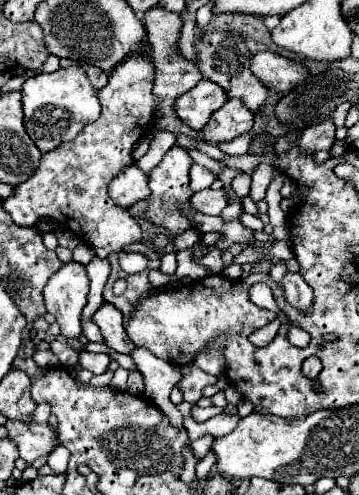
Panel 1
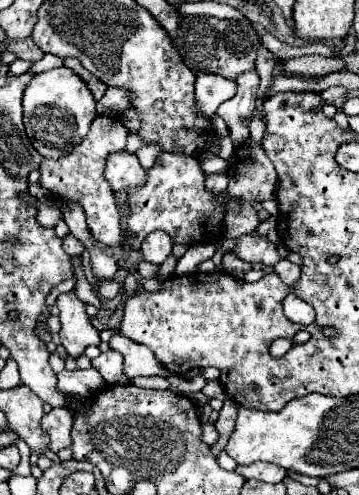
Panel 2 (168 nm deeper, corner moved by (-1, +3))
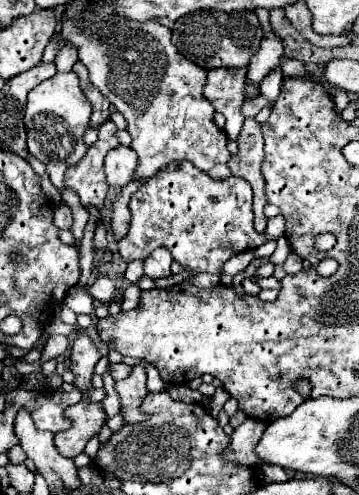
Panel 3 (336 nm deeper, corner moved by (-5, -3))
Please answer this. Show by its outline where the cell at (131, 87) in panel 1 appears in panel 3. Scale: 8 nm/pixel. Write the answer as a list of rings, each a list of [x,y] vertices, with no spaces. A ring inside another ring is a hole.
[[[106,121],[104,125],[100,125],[98,141],[92,147],[88,147],[86,157],[80,163],[76,163],[76,167],[70,167],[66,171],[66,177],[64,177],[66,187],[70,187],[72,191],[78,193],[80,203],[86,209],[90,209],[90,207],[96,207],[98,211],[104,209],[108,183],[104,177],[102,161],[108,151],[112,151],[120,145],[116,131],[118,129],[114,123]]]

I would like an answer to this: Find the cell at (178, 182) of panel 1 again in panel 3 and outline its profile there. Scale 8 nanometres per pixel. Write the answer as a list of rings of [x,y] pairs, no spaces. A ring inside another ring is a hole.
[[[172,161],[160,171],[148,179],[130,199],[130,213],[132,221],[128,227],[126,237],[118,241],[118,251],[124,257],[126,263],[130,261],[144,261],[156,247],[166,247],[174,261],[178,261],[182,267],[200,273],[220,273],[222,265],[236,253],[256,249],[262,243],[266,243],[264,233],[256,233],[252,227],[254,213],[252,213],[252,189],[250,183],[238,177],[228,177],[224,181],[214,181],[208,177],[208,173],[194,167],[190,161]]]

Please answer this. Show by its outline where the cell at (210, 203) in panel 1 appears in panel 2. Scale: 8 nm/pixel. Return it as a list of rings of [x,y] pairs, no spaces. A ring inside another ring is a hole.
[[[216,173],[216,177],[206,179],[206,189],[212,193],[222,193],[228,187],[228,175],[226,173]]]

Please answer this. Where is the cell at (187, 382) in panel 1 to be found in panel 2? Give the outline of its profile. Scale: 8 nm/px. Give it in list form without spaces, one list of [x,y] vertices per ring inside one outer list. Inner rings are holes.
[[[208,381],[204,387],[202,387],[202,393],[208,397],[208,399],[220,399],[220,401],[226,401],[228,399],[228,395],[226,395],[226,391],[222,389],[222,385],[218,383],[218,381]]]

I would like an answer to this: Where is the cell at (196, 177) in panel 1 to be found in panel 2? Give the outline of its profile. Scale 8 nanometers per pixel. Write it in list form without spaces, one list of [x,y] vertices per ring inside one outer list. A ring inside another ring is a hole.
[[[202,153],[200,157],[200,165],[202,169],[206,171],[206,175],[212,175],[212,173],[224,173],[226,171],[226,161],[214,153]]]

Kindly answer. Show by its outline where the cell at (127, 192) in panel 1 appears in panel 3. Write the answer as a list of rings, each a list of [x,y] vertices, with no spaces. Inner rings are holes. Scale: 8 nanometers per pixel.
[[[120,145],[118,149],[112,149],[104,157],[104,171],[106,171],[108,185],[126,187],[134,179],[136,163],[138,163],[138,155],[130,147]]]

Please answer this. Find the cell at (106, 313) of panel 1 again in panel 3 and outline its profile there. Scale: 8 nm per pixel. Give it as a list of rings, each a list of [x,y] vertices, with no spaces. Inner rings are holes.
[[[134,365],[126,379],[116,381],[116,391],[124,407],[124,423],[140,423],[140,419],[146,419],[146,415],[140,413],[140,403],[148,393],[144,365]]]

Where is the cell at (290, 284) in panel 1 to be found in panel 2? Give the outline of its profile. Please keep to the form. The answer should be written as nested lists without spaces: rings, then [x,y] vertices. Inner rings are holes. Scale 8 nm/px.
[[[280,259],[280,261],[274,265],[274,269],[276,269],[276,273],[280,275],[280,279],[282,279],[286,285],[294,285],[294,283],[298,281],[298,277],[300,277],[300,267],[294,265],[294,263],[288,261],[288,259]]]

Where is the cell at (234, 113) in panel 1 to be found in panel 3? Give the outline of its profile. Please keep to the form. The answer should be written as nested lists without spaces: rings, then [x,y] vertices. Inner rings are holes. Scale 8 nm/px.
[[[270,35],[270,37],[262,39],[260,51],[252,57],[252,63],[248,65],[246,81],[260,87],[264,75],[268,75],[270,71],[280,67],[280,59],[282,59],[282,41],[280,41],[280,37]]]

